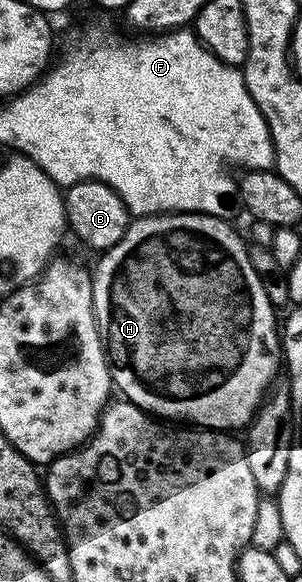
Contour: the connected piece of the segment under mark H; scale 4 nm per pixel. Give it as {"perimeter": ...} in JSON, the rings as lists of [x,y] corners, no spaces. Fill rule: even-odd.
{"perimeter":[[[162,213],[134,218],[121,240],[98,258],[101,260],[97,263],[97,271],[92,272],[93,308],[114,388],[118,392],[121,390],[125,394],[122,396],[128,402],[162,420],[184,421],[201,429],[233,429],[229,427],[241,426],[244,428],[257,414],[257,408],[261,406],[271,384],[278,378],[277,363],[279,367],[283,359],[283,339],[279,334],[278,312],[267,293],[263,293],[263,281],[259,281],[259,273],[255,273],[254,267],[251,266],[246,240],[241,240],[236,229],[225,222],[229,221],[215,215],[200,213]]]}

